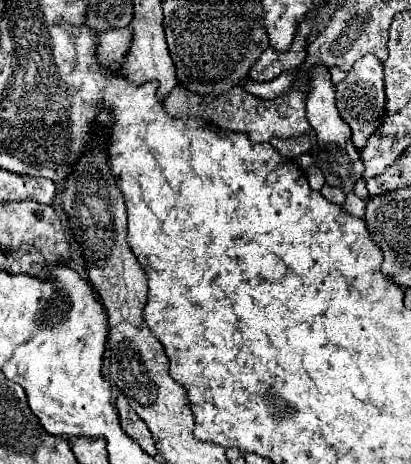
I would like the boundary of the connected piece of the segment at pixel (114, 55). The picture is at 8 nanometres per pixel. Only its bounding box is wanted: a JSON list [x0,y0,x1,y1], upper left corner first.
[98,29,132,67]

